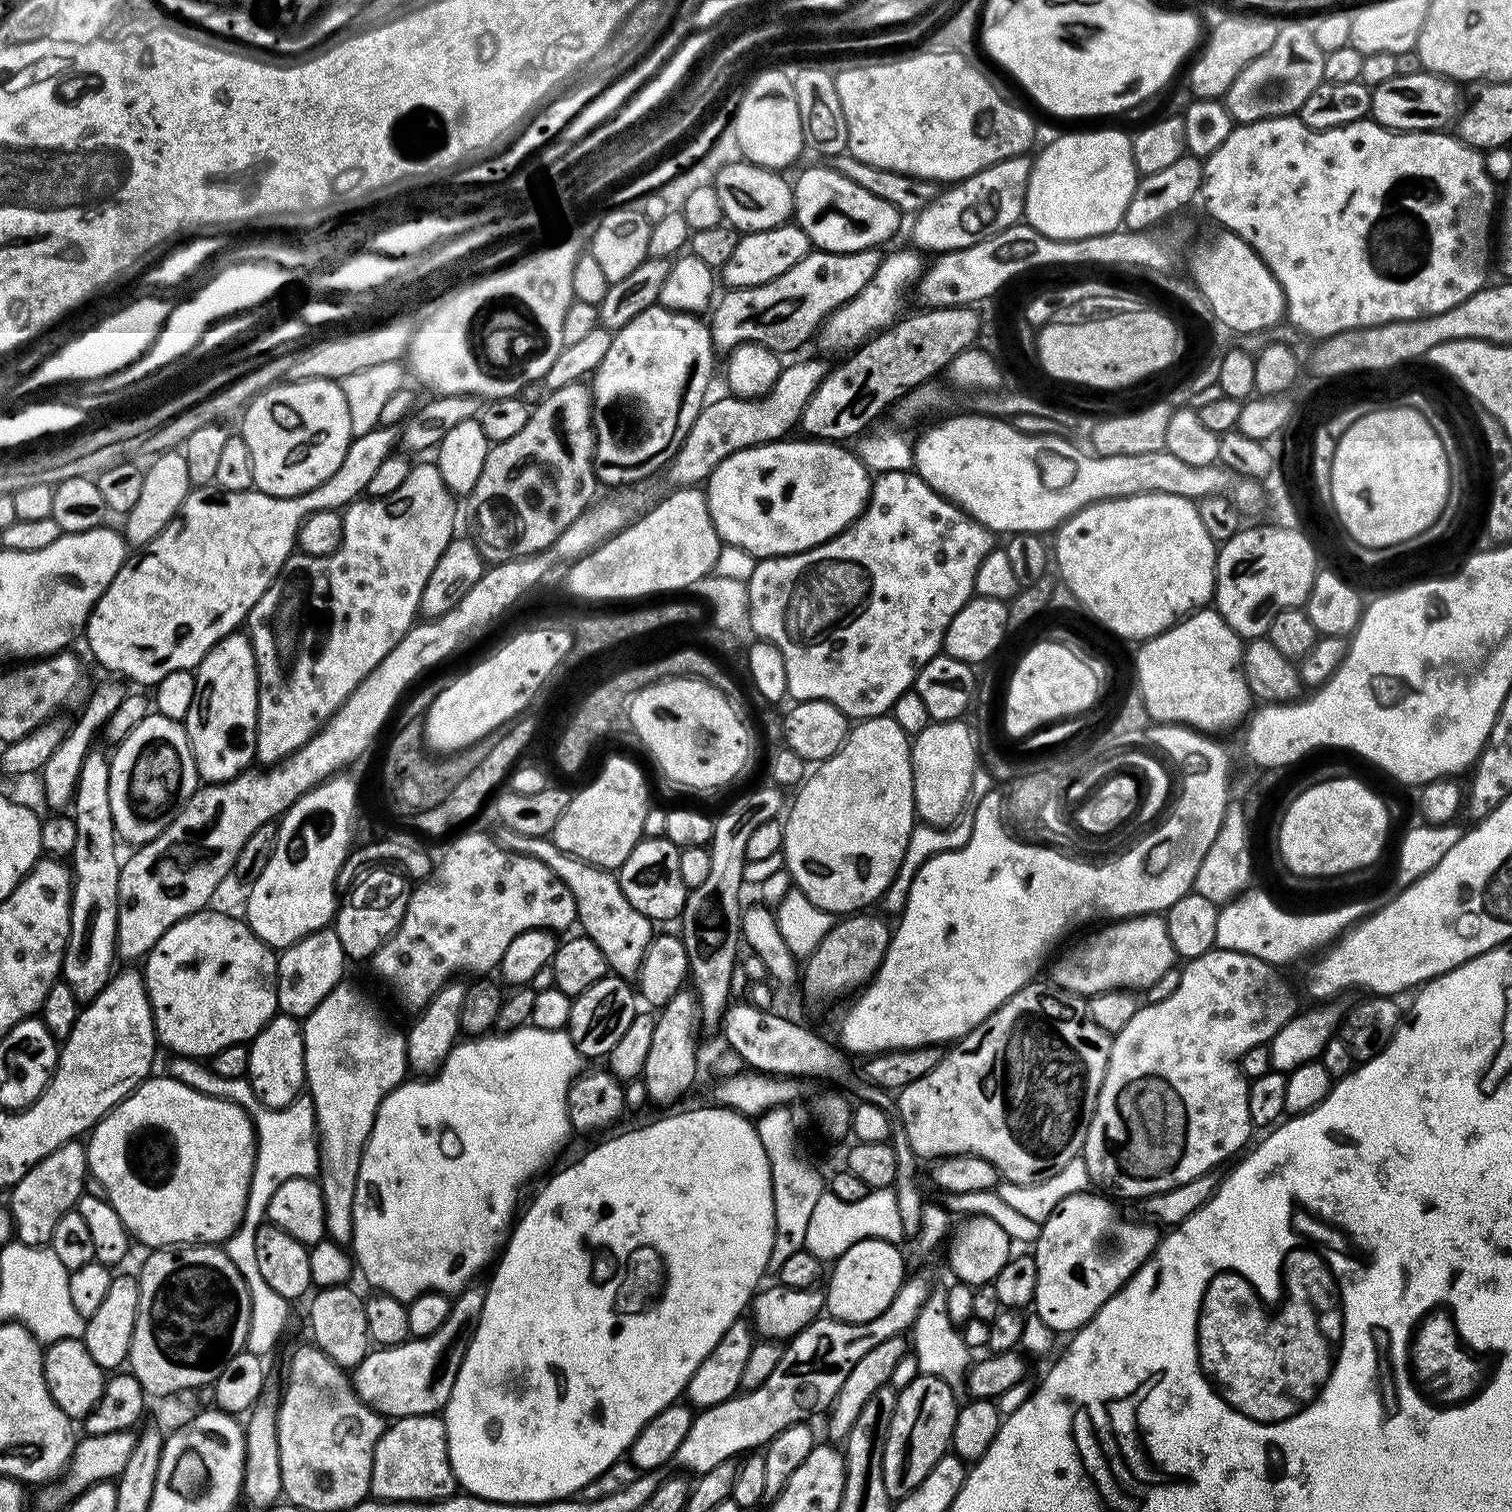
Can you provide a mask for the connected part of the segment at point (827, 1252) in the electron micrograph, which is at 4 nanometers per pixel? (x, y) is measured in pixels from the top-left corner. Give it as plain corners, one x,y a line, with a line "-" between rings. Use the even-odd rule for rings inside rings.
892,1188
869,1191
868,1196
862,1198
862,1202
842,1202
840,1198
834,1198
832,1192
824,1190
815,1203
810,1222
807,1223
803,1251
809,1252
818,1261
832,1262
860,1240
900,1242
904,1239
898,1202

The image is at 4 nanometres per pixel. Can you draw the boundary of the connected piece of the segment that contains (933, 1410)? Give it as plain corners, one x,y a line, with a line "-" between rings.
917,1374
907,1386
899,1389
882,1462
889,1501
901,1500
910,1494
949,1451
958,1411
955,1394
954,1388
942,1378
921,1374

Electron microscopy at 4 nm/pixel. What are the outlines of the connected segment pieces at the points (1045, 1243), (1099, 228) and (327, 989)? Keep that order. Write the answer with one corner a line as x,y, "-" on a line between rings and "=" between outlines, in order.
1091,1191
1080,1192
1066,1197
1040,1225
1040,1237
1034,1245
1036,1257
1036,1299
1034,1312
1054,1334
1068,1332
1075,1334
1098,1314
1100,1307
1116,1292
1120,1291
1128,1279
1152,1256
1158,1245
1158,1235
1153,1225
1135,1224
1123,1220
1116,1208
1100,1196
1091,1196
=
1104,128
1101,132
1068,132
1050,141
1040,153
1035,153
1032,161
1023,219
1034,230
1055,240
1077,240
1117,231
1124,223
1126,206
1130,206
1138,179
1132,144
1133,137
1116,128
=
331,927
323,928
321,932
315,932
283,949
276,962
277,1009
285,1016
308,1016
345,979
344,964
346,957
342,944

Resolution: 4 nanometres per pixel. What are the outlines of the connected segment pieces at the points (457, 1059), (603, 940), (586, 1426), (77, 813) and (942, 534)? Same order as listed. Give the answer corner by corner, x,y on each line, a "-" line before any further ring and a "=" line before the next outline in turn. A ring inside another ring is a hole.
525,1026
515,1028
512,1032
485,1034
479,1038
468,1038
457,1043
450,1055
441,1064
439,1072
431,1078
409,1079
407,1082
398,1085
382,1101
368,1144
364,1147
364,1153
360,1159
358,1182
352,1203
354,1226
352,1227
350,1241
355,1267
376,1287
373,1289
377,1293
393,1296
405,1302
411,1302
417,1296
424,1295
425,1292
459,1294
469,1287
471,1280
468,1279
475,1272
480,1272
487,1266
488,1259
490,1259
490,1264
493,1257
497,1255
498,1249
505,1243
506,1233
517,1215
516,1203
520,1200
520,1191
523,1190
524,1183
535,1172
542,1171
559,1154
560,1147
568,1140
568,1132
570,1133
568,1091
573,1080
581,1075
580,1063
582,1063
580,1052
574,1046
574,1042
568,1036
567,1031
551,1032
550,1030
=
549,847
546,863
574,894
576,903
576,918
583,935
589,936
602,950
609,969
615,975
632,982
639,977
644,960
648,956
648,947
652,945
654,935
653,921
648,920
638,910
630,906
628,899
622,894
619,879
611,871
595,868
584,860
561,852
559,848
=
711,1107
692,1108
689,1112
676,1112
673,1116
664,1116
661,1120
656,1120
653,1124
646,1125
645,1128
636,1128
633,1132
624,1132
621,1136
616,1136
613,1140
608,1140
605,1144
600,1144
597,1148
590,1149
577,1164
572,1164
569,1168
562,1169
537,1194
536,1201
525,1210
524,1217
522,1217
522,1212
519,1219
515,1221
502,1251
495,1261
495,1264
497,1263
496,1273
493,1274
492,1281
486,1284
480,1320
476,1324
472,1340
468,1343
464,1361
460,1364
458,1378
454,1382
454,1390
450,1394
448,1405
444,1407
442,1413
446,1438
448,1439
450,1466
456,1475
457,1485
467,1495
480,1497
484,1500
493,1500
500,1504
528,1505
547,1504
551,1501
567,1501
569,1498
583,1493
588,1483
598,1480
599,1476
604,1472
613,1471
613,1468
625,1459
626,1453
631,1449
632,1443
638,1438
640,1431
654,1417
659,1415
660,1412
664,1412
670,1405
677,1403
685,1395
690,1378
696,1373
698,1366
711,1354
714,1346
718,1346
718,1342
724,1337
726,1330
730,1330
732,1323
741,1319
743,1312
740,1311
743,1308
745,1311
749,1307
754,1293
761,1287
762,1281
765,1279
764,1272
767,1260
770,1258
771,1248
774,1246
775,1202
771,1186
770,1162
767,1161
766,1151
763,1149
762,1141
757,1132
757,1125
749,1117
736,1112
732,1108
=
89,749
83,758
82,770
79,772
79,782
76,784
76,795
73,797
72,817
75,822
75,844
70,857
73,873
73,888
71,900
70,934
68,945
64,951
64,966
62,969
63,983
70,986
77,1001
91,1002
108,984
113,973
112,962
118,958
116,951
117,934
117,896
120,874
120,858
116,856
118,840
113,826
113,816
110,814
109,802
109,759
98,751
=
915,471
881,472
872,481
872,492
868,495
867,506
864,508
864,511
860,513
857,520
854,521
847,530
838,533
836,536
830,537
826,543
814,546
805,552
796,552
792,556
773,556
771,558
760,558
756,560
753,573
750,574
746,581
748,585
748,627
752,636
756,635
756,638
759,638
761,641
772,644
782,654
784,665
786,666
788,696
791,697
793,701
824,700
827,703
832,703
838,708
838,710
844,712
846,717
854,718
854,716
856,716
855,719
857,721
868,720
872,716
882,716
891,713
892,707
898,702
898,698
902,698
902,694
909,692
913,685
915,685
916,675
920,672
920,665
930,662
930,658
941,655
944,647
944,632
950,626
951,620
955,615
958,614
959,611
962,611
968,602
973,599
976,590
976,575
982,566
982,562
993,555
992,547
995,546
996,540
997,537
990,529
981,525
979,521
973,520
972,517
959,506
959,504
955,504
944,495
940,495
935,492
935,490
933,490
931,486
922,479
922,477
918,476

